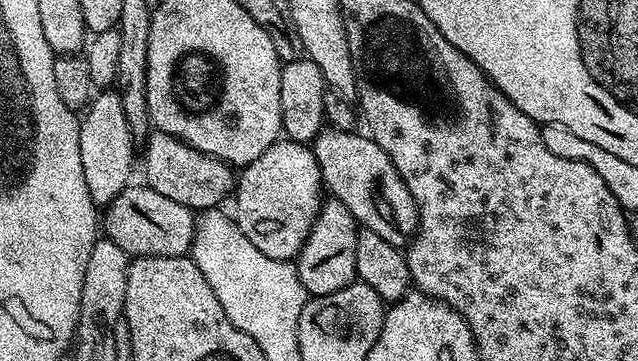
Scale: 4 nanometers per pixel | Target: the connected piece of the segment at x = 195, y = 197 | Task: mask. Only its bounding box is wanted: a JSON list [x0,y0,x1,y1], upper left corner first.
[141,130,237,210]

